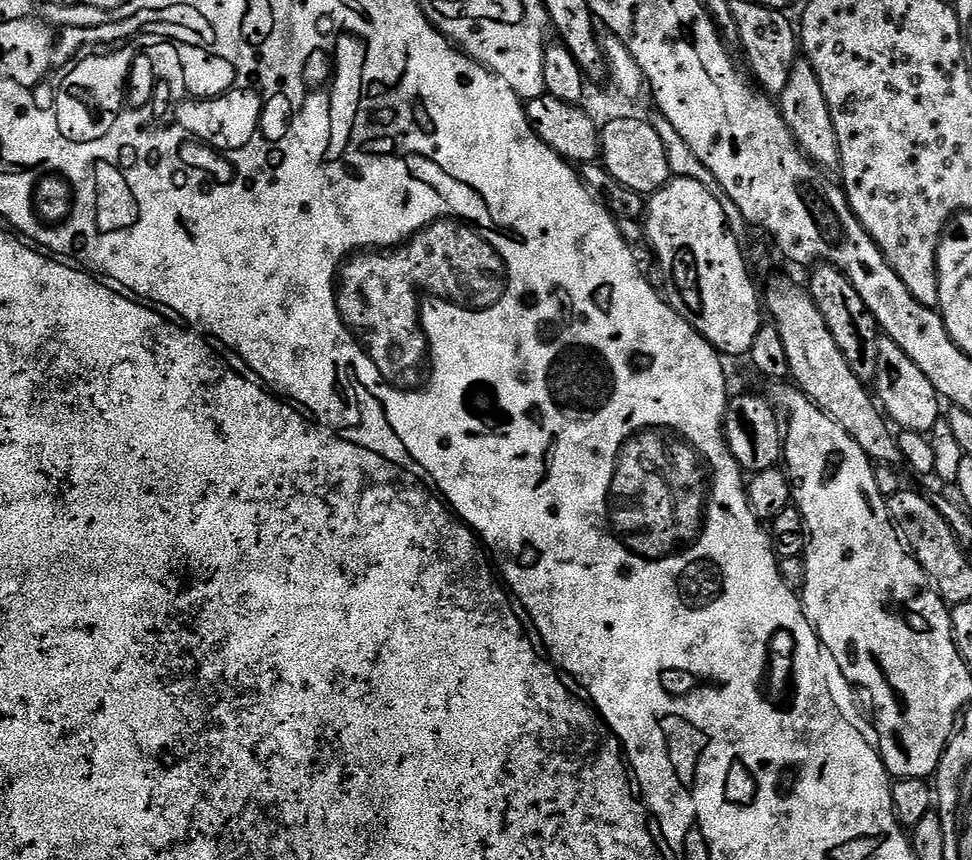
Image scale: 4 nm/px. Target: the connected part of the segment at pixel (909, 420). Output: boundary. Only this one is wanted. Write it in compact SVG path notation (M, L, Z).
M887 338L881 339L878 346L878 370L874 381L874 396L885 417L897 429L905 432L922 432L928 434L932 427L942 417L942 401L936 395L934 386L914 362L894 343Z

